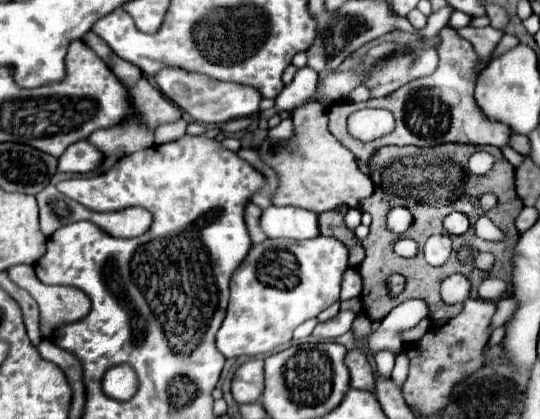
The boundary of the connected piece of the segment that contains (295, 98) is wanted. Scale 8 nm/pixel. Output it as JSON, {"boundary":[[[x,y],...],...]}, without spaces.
{"boundary":[[[304,67],[296,73],[294,81],[282,89],[282,93],[276,97],[276,111],[286,111],[292,107],[302,105],[314,95],[318,83],[318,73],[310,67]]]}

